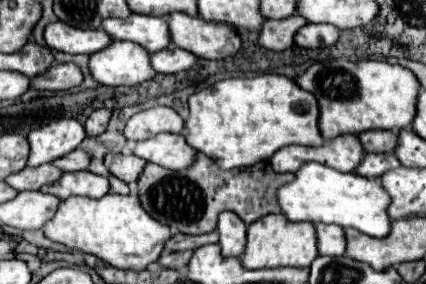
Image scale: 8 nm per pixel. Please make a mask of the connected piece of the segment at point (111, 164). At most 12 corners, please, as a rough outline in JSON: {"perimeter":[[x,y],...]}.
{"perimeter":[[108,154],[106,168],[126,184],[136,182],[146,166],[138,156]]}

